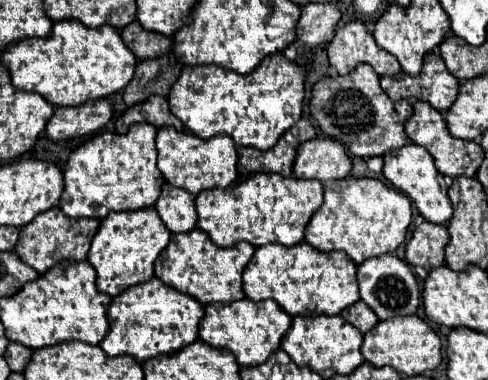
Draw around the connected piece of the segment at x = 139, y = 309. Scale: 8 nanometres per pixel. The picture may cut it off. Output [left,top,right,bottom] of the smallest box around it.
[100,277,204,363]

